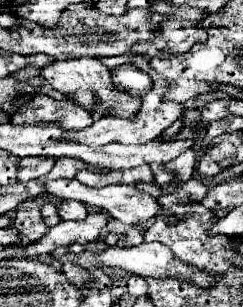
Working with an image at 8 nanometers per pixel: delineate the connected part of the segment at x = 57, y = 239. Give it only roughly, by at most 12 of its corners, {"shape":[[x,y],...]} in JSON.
{"shape":[[110,217],[60,221],[42,239],[20,247],[20,257],[50,255],[58,247],[96,241]]}

